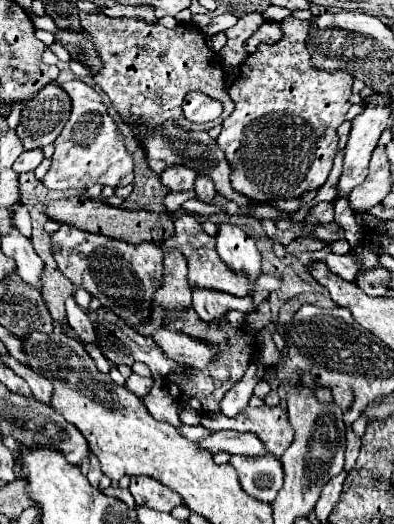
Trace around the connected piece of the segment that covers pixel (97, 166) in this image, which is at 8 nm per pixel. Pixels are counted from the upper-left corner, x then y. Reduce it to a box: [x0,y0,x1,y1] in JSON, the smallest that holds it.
[41,79,133,189]

